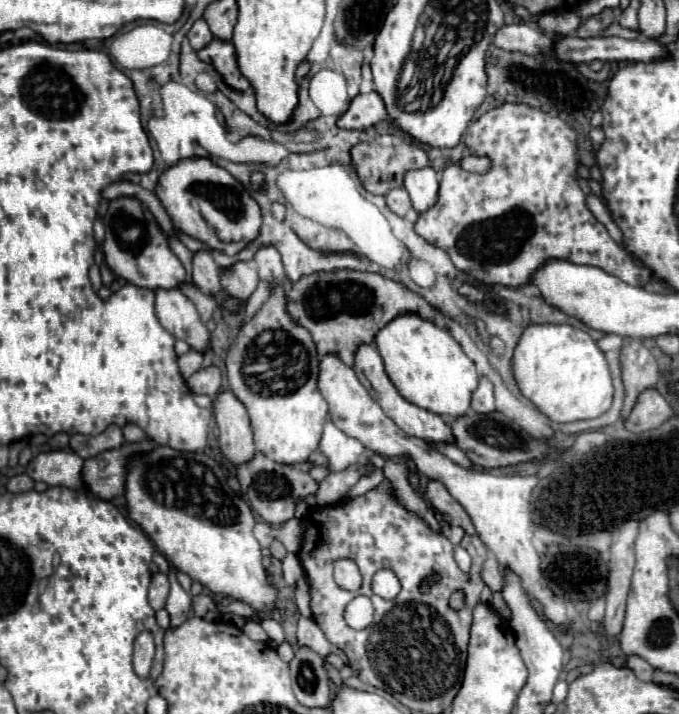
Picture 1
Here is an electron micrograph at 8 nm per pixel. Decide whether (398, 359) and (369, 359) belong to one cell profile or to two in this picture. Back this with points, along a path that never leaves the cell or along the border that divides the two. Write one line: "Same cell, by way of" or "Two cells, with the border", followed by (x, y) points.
Two cells, with the border (374, 344), (383, 358), (387, 375), (389, 375), (389, 379), (397, 388), (397, 391), (405, 399), (417, 405), (417, 407), (423, 408)

